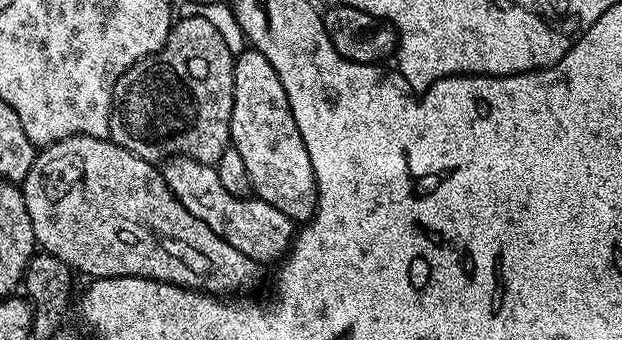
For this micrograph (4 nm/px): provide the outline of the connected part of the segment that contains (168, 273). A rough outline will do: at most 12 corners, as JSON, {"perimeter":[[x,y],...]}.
{"perimeter":[[88,135],[21,190],[36,244],[92,280],[216,297],[260,264],[156,164]]}

